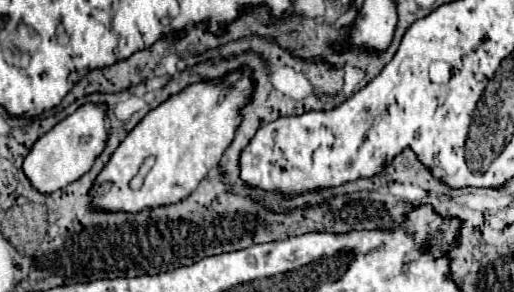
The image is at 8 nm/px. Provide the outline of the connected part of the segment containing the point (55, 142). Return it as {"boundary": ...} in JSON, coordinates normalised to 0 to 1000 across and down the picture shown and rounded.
{"boundary":[[[161,356],[68,486],[56,534],[49,541],[45,582],[76,658],[99,664],[107,651],[119,651],[177,582],[185,541],[204,514],[208,493],[208,384],[212,370],[204,356]]]}

